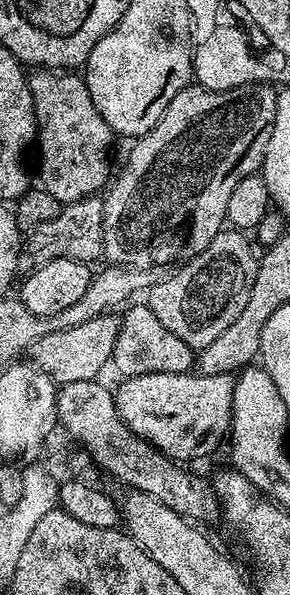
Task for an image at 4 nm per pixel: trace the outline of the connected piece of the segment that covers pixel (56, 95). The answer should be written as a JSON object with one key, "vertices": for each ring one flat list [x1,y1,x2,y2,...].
{"vertices":[[42,68,28,76,28,85,36,111,38,148,40,144,39,183,47,192,54,194,54,198,58,198,61,205,73,204,76,200,97,195,101,191,99,188,103,189,110,180,108,159,112,156,114,134,110,126,106,126,102,114,98,114,98,106,94,106,94,98,90,98,90,90,84,84,83,75,72,70]]}

